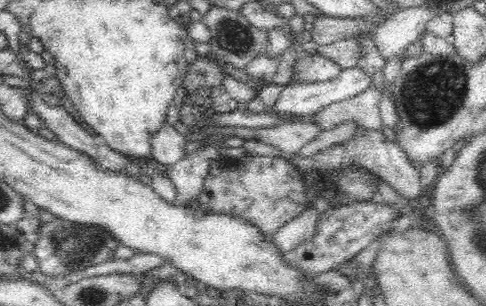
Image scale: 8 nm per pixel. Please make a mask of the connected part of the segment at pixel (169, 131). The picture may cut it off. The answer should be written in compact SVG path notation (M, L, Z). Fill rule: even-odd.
M167 121L152 135L150 144L153 150L152 158L157 163L171 165L181 161L184 156L184 147L187 140L183 134L177 132L174 126L167 124Z

